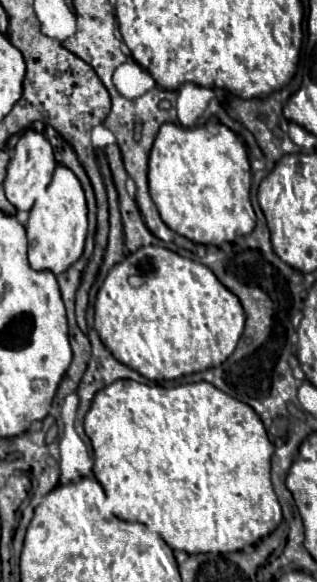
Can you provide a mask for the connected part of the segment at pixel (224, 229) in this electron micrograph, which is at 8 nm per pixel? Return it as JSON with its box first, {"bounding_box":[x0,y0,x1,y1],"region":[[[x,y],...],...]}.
{"bounding_box":[149,118,255,246],"region":[[[211,118],[203,126],[183,128],[163,124],[149,156],[149,192],[163,222],[197,244],[221,246],[255,228],[255,212],[249,200],[251,172],[244,142]]]}

